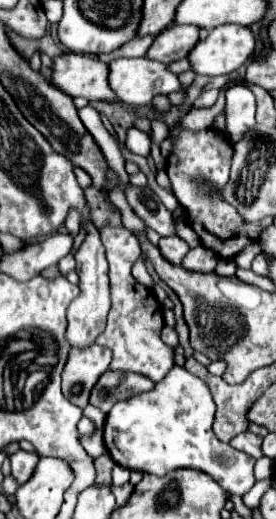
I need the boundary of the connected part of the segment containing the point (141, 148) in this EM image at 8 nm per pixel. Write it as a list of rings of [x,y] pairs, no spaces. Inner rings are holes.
[[[130,128],[126,134],[126,146],[140,156],[150,156],[150,136],[138,128]]]

